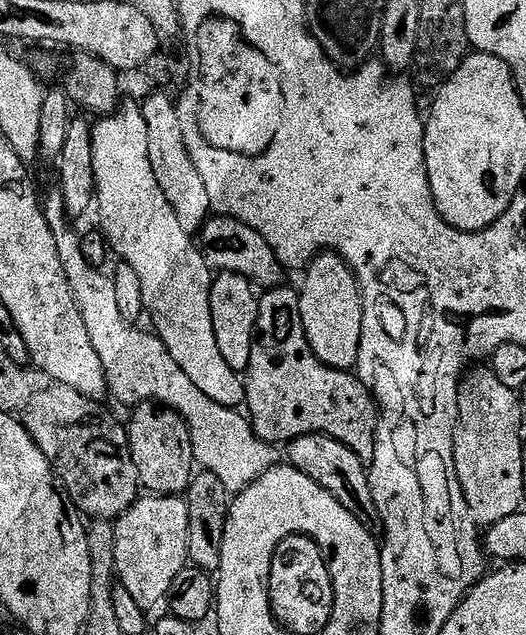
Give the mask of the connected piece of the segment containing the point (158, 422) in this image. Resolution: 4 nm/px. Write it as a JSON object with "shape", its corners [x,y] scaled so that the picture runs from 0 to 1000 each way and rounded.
{"shape":[[[289,631],[255,639],[251,647],[243,715],[266,765],[293,780],[350,781],[371,750],[371,724],[363,715],[352,661],[319,641]]]}

